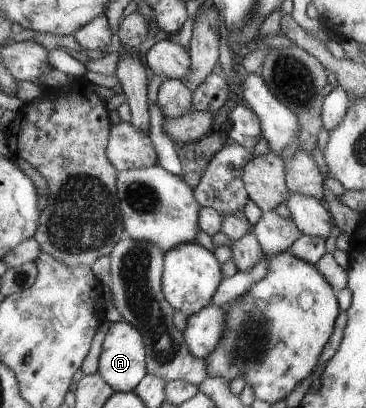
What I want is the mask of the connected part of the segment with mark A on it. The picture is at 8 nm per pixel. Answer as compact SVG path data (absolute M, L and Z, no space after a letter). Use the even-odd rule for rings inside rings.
M125 320L110 323L101 342L97 372L114 391L132 391L147 374L147 370L144 370L144 345L143 335L135 325L128 324Z

